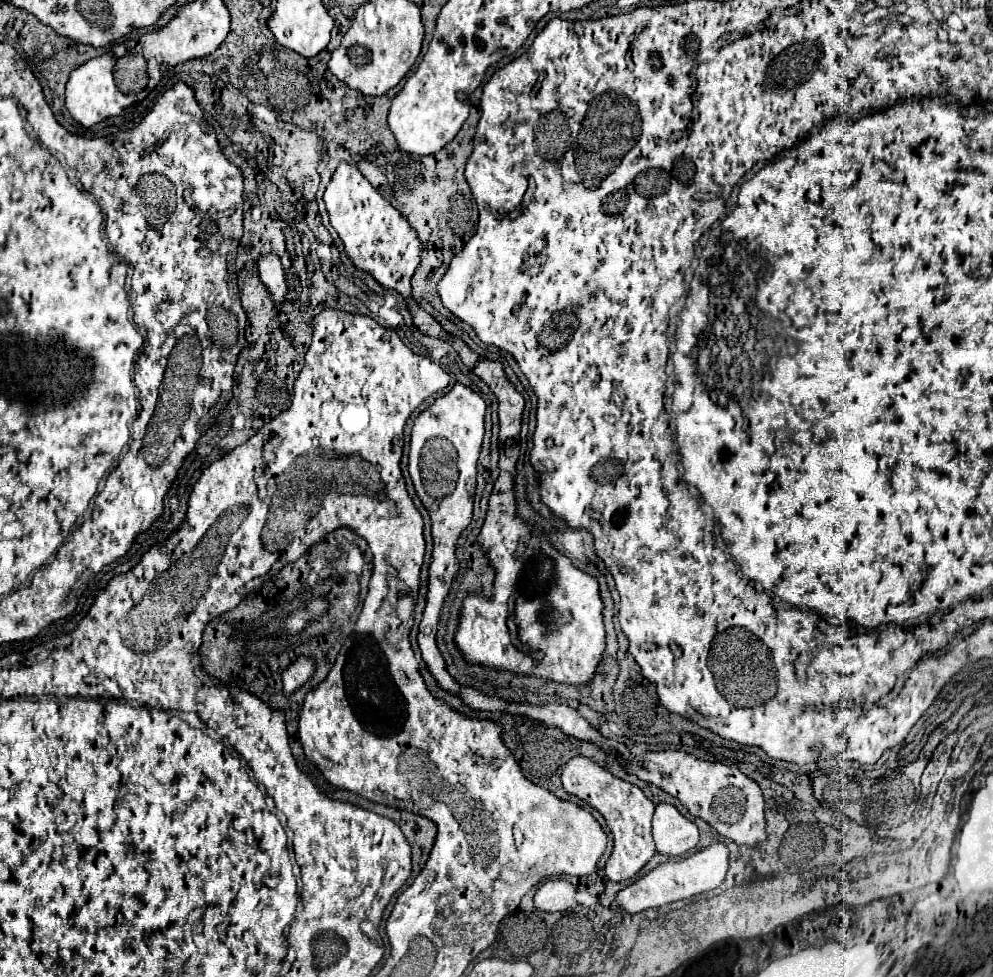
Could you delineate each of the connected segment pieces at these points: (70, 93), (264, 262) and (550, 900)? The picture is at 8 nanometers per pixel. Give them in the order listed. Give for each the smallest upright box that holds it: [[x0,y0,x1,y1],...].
[[66,52,130,128],[258,254,288,306],[534,880,576,912]]

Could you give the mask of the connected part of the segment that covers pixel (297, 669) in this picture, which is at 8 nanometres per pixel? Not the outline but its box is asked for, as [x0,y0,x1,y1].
[282,658,314,696]

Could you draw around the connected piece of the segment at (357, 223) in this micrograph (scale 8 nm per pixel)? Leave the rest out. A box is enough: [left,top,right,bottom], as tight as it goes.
[324,162,422,326]

